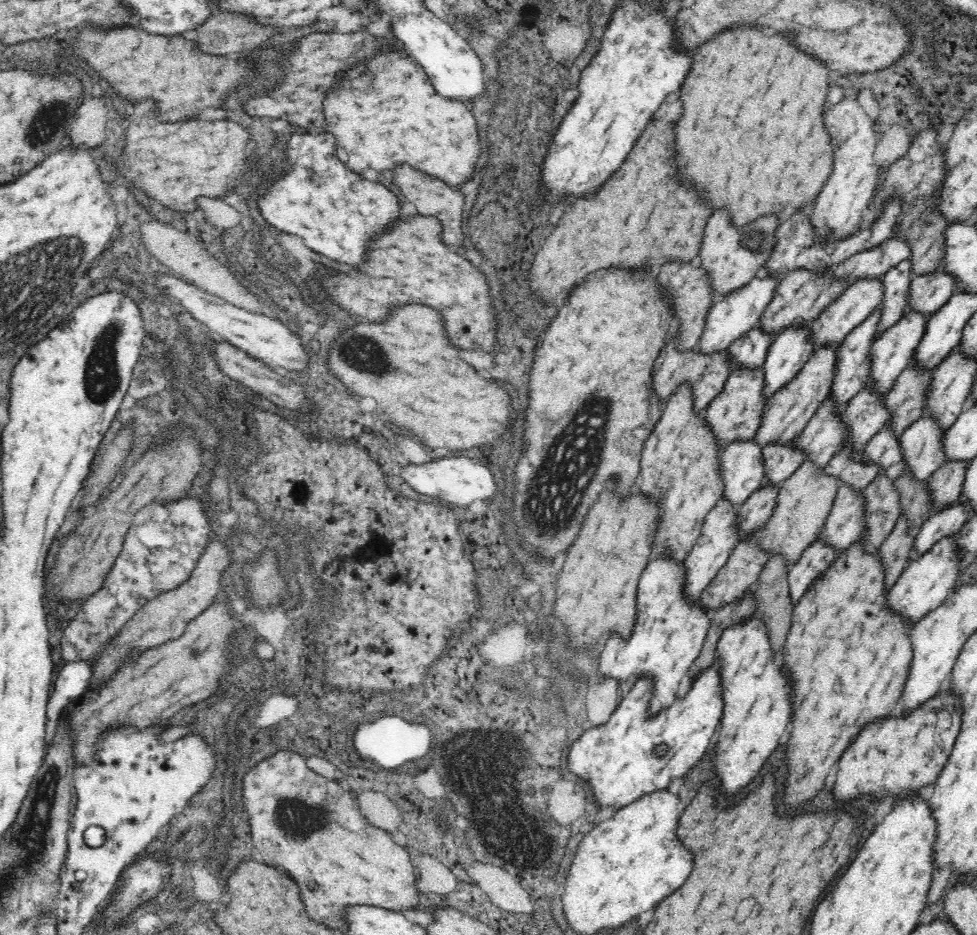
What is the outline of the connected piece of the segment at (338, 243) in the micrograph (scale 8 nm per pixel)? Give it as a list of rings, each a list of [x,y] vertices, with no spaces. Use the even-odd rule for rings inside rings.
[[[328,132],[292,134],[286,152],[292,174],[284,174],[260,198],[262,216],[274,228],[300,236],[312,252],[348,266],[360,266],[370,240],[384,230],[396,230],[396,224],[402,222],[398,218],[398,198],[376,180],[362,180],[358,174],[352,174],[338,154],[336,138]]]

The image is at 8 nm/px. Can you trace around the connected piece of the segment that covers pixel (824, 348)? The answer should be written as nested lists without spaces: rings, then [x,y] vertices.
[[[822,342],[816,348],[816,352],[812,354],[812,358],[804,364],[804,368],[798,370],[798,374],[786,386],[782,386],[768,398],[766,412],[762,416],[762,426],[760,426],[758,434],[754,436],[756,442],[762,444],[762,448],[772,440],[788,442],[792,438],[798,438],[804,432],[808,420],[814,416],[814,410],[820,406],[820,402],[832,390],[836,370],[838,370],[838,352],[840,352],[842,344],[844,342]]]

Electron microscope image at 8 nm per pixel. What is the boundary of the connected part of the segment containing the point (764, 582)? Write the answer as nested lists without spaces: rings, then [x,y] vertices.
[[[776,552],[762,566],[760,580],[756,584],[758,588],[756,590],[758,594],[756,614],[764,614],[764,620],[768,620],[772,644],[780,658],[782,658],[784,644],[792,628],[792,616],[794,616],[794,604],[790,598],[788,578],[790,578],[790,564],[782,552]]]

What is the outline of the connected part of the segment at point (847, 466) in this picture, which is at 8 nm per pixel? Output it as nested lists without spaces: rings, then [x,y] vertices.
[[[846,442],[838,452],[832,454],[826,470],[840,476],[842,482],[864,490],[882,468],[876,462],[862,460],[862,456],[864,450],[856,450],[854,442]]]

